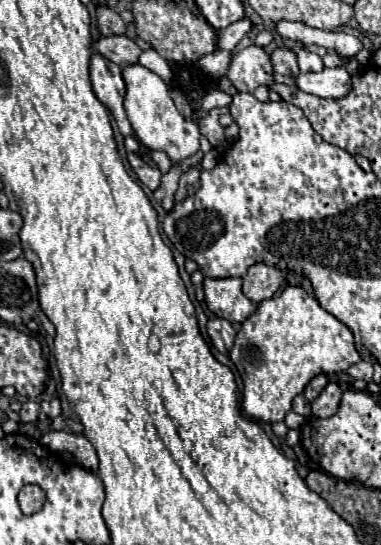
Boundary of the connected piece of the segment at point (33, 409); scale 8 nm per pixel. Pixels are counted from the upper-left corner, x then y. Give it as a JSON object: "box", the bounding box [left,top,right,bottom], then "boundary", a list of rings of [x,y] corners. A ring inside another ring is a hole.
{"box":[19,400,41,422],"boundary":[[[33,400],[23,402],[21,412],[19,412],[21,422],[35,422],[37,416],[39,416],[39,412],[41,412],[41,404],[39,402],[33,402]]]}

